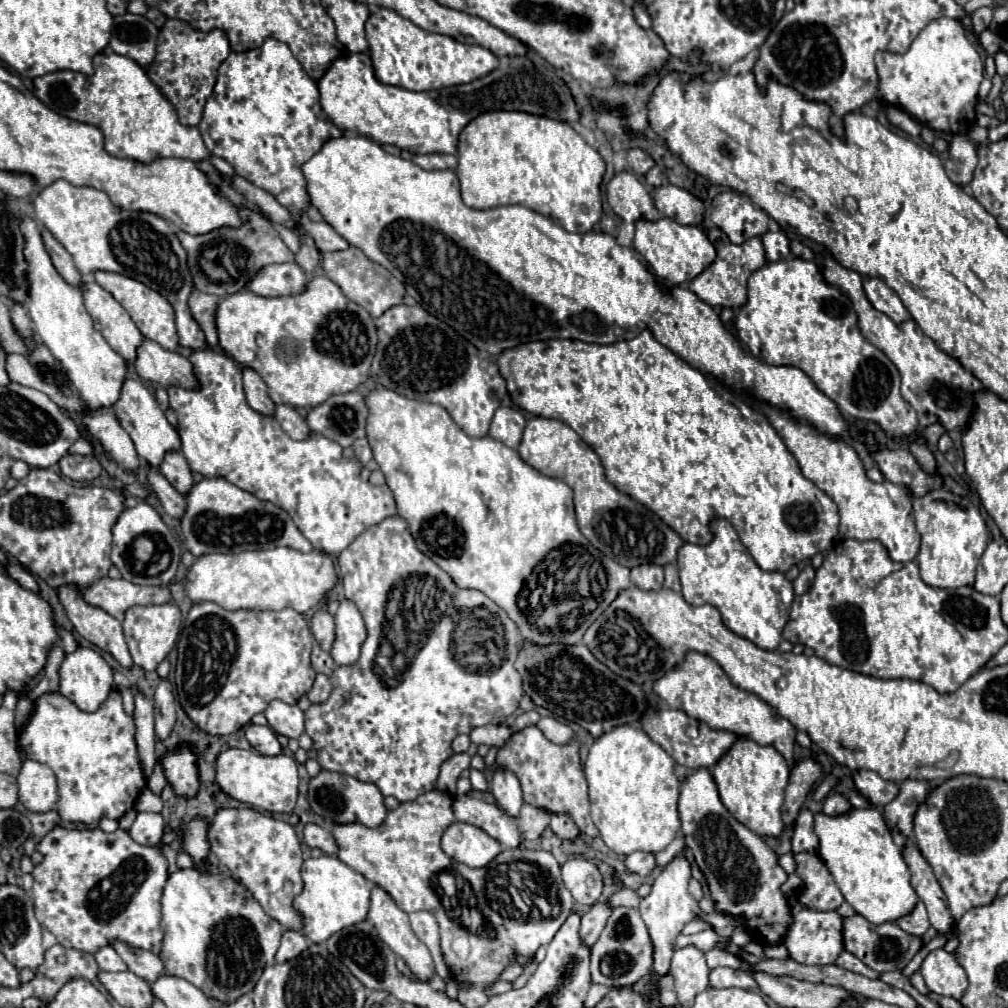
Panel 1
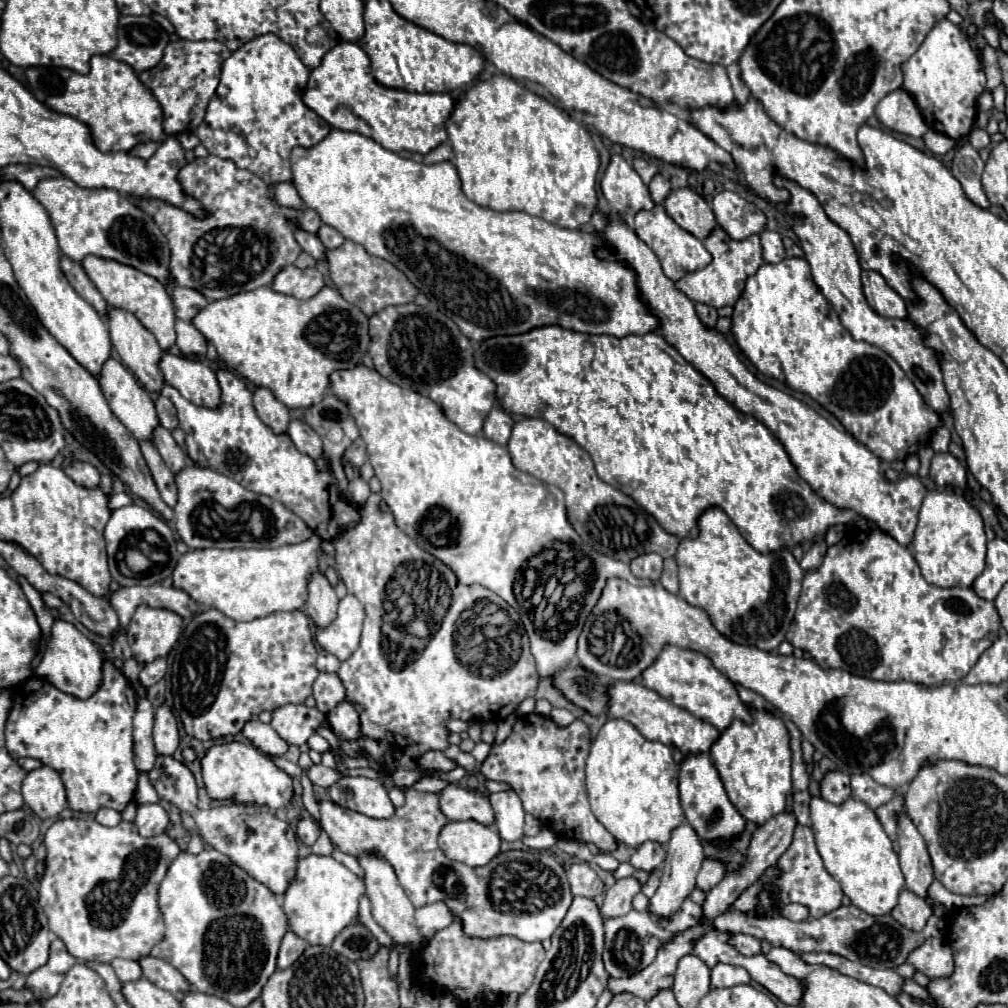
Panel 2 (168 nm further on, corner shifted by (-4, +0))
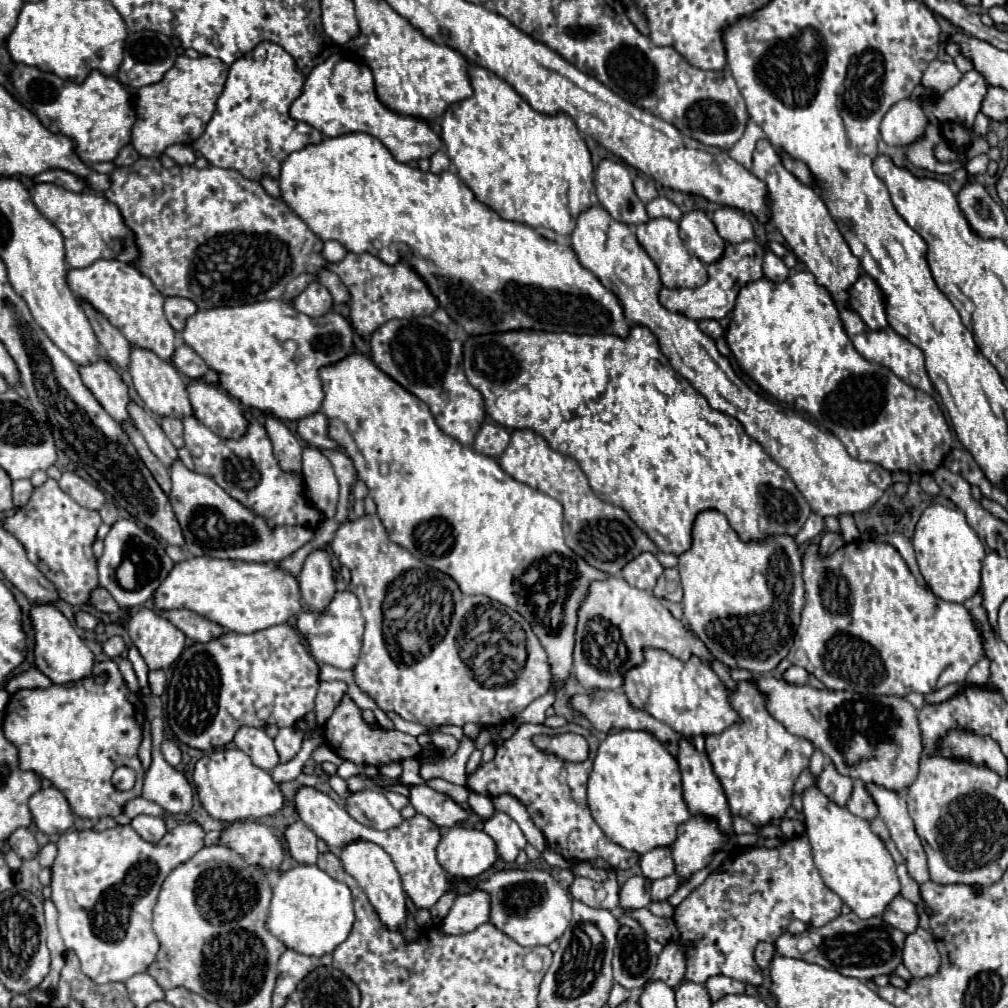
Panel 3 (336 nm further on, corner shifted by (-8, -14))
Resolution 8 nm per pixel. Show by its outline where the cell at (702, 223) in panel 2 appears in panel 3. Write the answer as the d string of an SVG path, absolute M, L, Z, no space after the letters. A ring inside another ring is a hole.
M693 210L679 222L679 236L687 248L705 264L713 264L723 256L725 240L717 234L705 212Z

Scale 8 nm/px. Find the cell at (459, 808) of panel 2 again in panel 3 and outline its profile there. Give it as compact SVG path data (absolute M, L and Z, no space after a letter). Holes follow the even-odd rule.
M427 784L409 786L409 802L419 814L427 816L439 828L453 828L465 822L467 816L459 804L455 804L449 796L435 792Z

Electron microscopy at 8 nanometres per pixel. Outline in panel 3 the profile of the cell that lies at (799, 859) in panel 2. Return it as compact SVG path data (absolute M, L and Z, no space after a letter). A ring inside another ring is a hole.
M797 836L781 842L775 848L761 848L761 846L747 846L741 852L727 852L723 862L711 870L707 880L695 888L679 906L675 906L675 926L679 930L677 942L693 942L693 946L685 954L685 978L687 982L705 984L707 978L723 974L739 982L747 982L753 986L763 984L761 968L753 960L753 950L761 940L773 940L787 932L791 920L801 920L807 926L821 926L841 914L841 898L825 886L821 880L813 858L811 846L807 836Z

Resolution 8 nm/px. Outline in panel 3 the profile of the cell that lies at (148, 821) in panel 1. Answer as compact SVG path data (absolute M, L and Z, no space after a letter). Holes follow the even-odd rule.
M135 816L131 820L131 826L137 830L137 834L143 838L143 840L149 840L149 842L157 842L161 840L161 836L165 836L167 828L165 828L165 822L163 818L159 816Z

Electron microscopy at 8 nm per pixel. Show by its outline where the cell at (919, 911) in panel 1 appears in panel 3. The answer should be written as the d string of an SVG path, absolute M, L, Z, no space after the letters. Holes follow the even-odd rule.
M895 896L889 902L889 906L883 912L883 920L887 924L891 924L893 928L905 932L905 934L913 932L913 928L917 928L917 924L919 924L919 916L917 916L915 904L905 900L903 896Z

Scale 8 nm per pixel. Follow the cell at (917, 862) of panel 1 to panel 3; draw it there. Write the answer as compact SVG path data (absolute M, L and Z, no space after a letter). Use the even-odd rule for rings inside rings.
M865 784L869 794L873 796L873 802L879 808L879 816L885 820L893 842L897 844L899 852L907 860L907 868L911 878L917 884L923 884L929 880L929 870L927 870L927 856L921 846L921 840L915 832L913 820L907 812L908 788L899 792L887 790L877 784Z

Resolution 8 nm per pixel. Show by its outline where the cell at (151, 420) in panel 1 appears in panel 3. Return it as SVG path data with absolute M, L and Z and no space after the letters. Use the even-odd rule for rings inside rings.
M97 360L85 366L79 366L79 376L111 418L115 418L117 422L129 418L127 386L123 384L119 374L111 368L107 360Z

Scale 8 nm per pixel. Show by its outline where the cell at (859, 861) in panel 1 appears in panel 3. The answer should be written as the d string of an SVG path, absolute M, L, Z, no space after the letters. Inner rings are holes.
M817 784L809 786L803 790L803 816L805 816L805 832L811 844L811 852L813 852L813 862L823 878L823 882L845 902L849 904L849 908L863 920L873 918L873 916L881 916L889 904L889 900L893 900L899 894L899 878L895 874L895 862L889 856L885 844L881 842L881 838L877 834L871 832L869 822L853 816L845 806L837 806L835 802L831 802L819 788Z

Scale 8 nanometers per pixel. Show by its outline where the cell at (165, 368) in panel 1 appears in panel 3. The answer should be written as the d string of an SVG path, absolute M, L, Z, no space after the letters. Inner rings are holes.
M193 380L187 386L187 392L195 418L217 436L239 440L247 432L249 420L245 418L243 406L237 398L203 380Z

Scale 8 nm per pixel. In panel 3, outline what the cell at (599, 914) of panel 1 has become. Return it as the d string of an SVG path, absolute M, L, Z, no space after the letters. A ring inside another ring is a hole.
M631 876L621 888L621 908L645 908L651 902L651 880L645 876Z

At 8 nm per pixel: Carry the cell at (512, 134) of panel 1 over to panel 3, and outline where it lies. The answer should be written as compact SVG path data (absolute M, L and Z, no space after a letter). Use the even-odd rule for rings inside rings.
M469 66L467 70L469 74L469 82L471 82L471 88L473 88L473 96L471 98L465 98L461 102L455 102L451 104L445 114L443 114L443 120L441 120L441 138L443 138L443 144L445 144L445 152L449 154L451 162L457 166L457 172L459 172L459 178L473 190L473 194L477 196L477 200L481 200L483 204L487 204L489 208L493 208L501 218L505 220L513 220L513 222L521 222L521 224L527 224L531 228L549 228L557 234L571 234L573 228L575 228L575 218L579 216L579 212L587 210L591 206L591 200L589 200L589 192L593 190L593 164L591 164L591 154L587 150L587 144L585 140L581 138L575 122L571 116L567 116L565 112L559 112L555 116L549 116L549 114L541 114L537 110L533 110L505 80L501 80L499 76L495 76L493 72L481 68L481 66Z

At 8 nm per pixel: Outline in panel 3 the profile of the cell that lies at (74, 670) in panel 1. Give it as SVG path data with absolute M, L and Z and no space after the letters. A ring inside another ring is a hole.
M31 604L29 618L35 630L35 666L49 676L55 684L67 684L73 680L81 680L85 676L91 676L93 668L93 654L83 644L79 634L75 632L73 624L63 616L63 612L55 604Z

